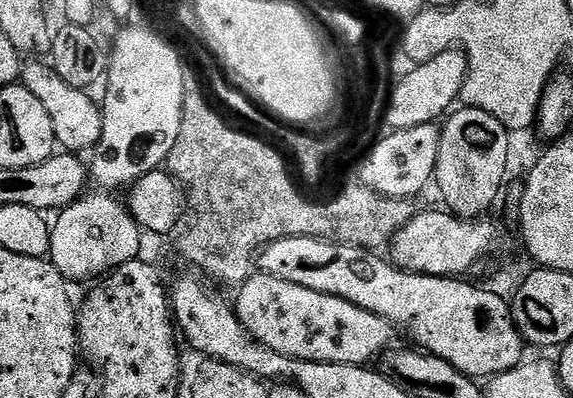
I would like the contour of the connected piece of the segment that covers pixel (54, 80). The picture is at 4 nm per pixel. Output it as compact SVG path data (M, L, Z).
M30 61L23 66L20 82L27 87L48 109L52 117L54 138L59 148L70 153L89 152L97 147L102 136L102 109L97 102L89 99L85 90L68 85L57 75L53 66L46 61Z

